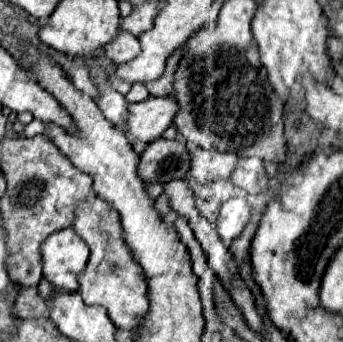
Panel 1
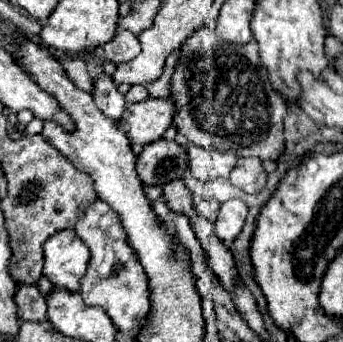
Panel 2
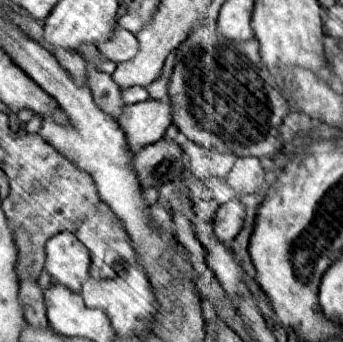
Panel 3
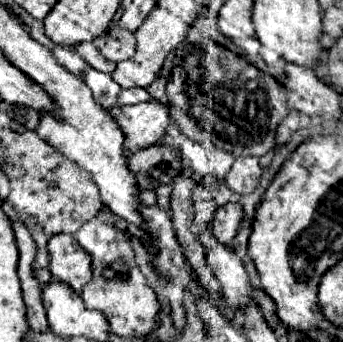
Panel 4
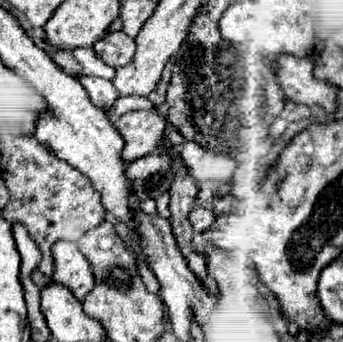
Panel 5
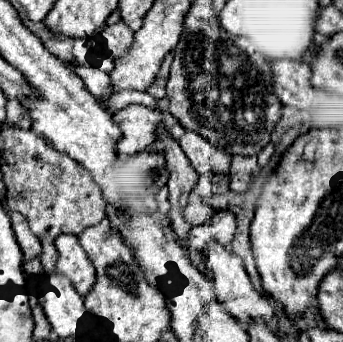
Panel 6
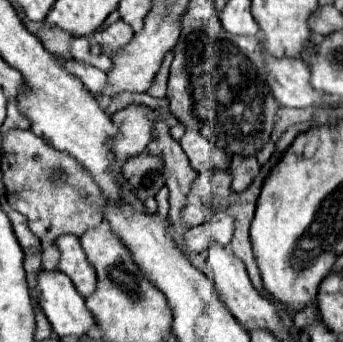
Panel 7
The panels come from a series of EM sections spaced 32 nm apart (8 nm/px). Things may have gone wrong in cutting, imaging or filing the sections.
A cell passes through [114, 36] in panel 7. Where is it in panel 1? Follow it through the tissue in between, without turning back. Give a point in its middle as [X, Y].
[126, 48]

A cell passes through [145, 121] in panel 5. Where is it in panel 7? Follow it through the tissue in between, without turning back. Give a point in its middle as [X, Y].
[136, 124]

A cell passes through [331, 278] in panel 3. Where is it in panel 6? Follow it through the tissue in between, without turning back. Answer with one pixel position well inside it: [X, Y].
[342, 295]

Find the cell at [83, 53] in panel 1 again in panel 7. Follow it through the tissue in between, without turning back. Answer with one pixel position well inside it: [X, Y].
[80, 12]

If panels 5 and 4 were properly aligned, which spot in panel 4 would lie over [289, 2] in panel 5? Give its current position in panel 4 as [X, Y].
[290, 9]

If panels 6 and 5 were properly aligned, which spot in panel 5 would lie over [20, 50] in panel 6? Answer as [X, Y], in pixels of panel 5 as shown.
[20, 57]

